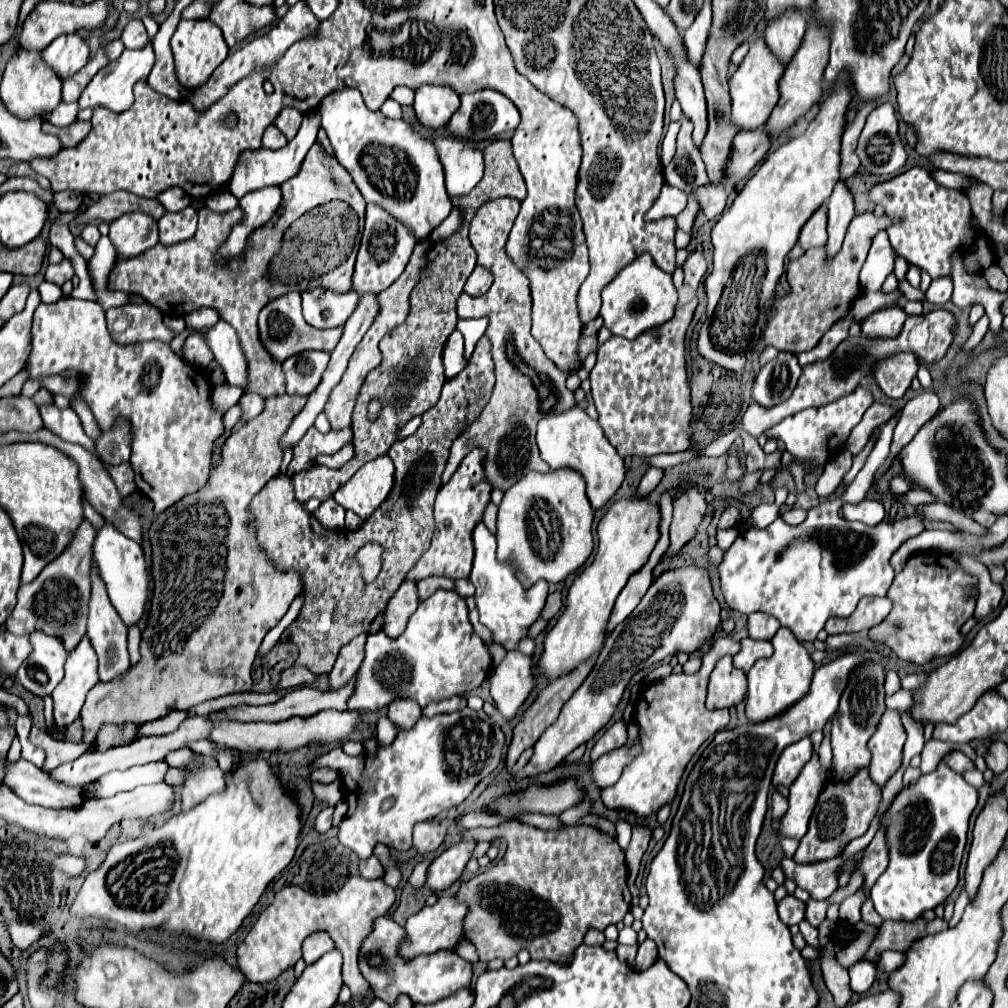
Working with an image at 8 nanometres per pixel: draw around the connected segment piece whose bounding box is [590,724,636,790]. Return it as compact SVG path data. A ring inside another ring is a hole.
M632 724L628 728L628 744L624 748L618 748L618 752L604 754L600 760L596 760L590 766L592 782L600 790L612 786L620 778L620 772L624 770L624 764L628 764L628 760L632 760L632 752L636 752L636 748L632 748L632 740L636 740L636 724Z

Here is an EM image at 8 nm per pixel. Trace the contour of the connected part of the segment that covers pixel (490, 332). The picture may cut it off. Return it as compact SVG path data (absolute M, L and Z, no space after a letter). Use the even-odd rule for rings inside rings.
M498 198L498 200L484 204L476 212L469 226L469 239L477 253L477 264L488 268L494 274L494 284L484 296L473 297L462 292L457 300L456 310L460 311L460 318L482 318L482 316L490 318L486 336L490 338L492 350L494 350L496 384L480 418L472 422L454 440L446 470L442 474L442 484L446 484L452 478L462 458L474 446L482 446L488 452L486 454L486 478L494 488L508 490L512 484L516 484L522 476L526 476L532 470L548 472L550 468L540 458L538 446L536 446L536 422L544 414L562 414L576 406L574 394L566 388L564 372L560 372L544 356L540 346L536 346L536 352L532 352L532 346L536 344L536 340L532 340L532 334L530 334L530 326L532 326L530 280L508 258L506 248L504 248L508 240L508 232L514 224L514 218L518 216L518 210L520 210L518 200Z

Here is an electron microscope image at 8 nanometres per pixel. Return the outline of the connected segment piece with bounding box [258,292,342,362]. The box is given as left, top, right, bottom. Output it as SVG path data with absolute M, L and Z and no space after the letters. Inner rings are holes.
M288 292L284 296L278 296L276 300L270 300L258 318L260 326L260 340L276 356L276 360L284 362L286 358L306 352L306 350L324 350L332 352L342 336L342 328L330 328L330 330L316 330L306 320L302 318L302 304L300 304L300 294L298 292Z

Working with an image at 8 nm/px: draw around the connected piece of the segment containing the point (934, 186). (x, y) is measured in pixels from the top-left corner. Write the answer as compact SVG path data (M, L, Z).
M914 166L884 184L876 184L870 190L870 200L874 204L882 204L888 216L900 218L900 224L892 224L892 228L888 228L888 238L894 252L908 260L908 264L926 270L934 280L952 276L954 254L962 256L966 272L984 272L986 268L998 262L994 246L988 238L984 240L982 234L976 238L976 242L970 238L968 230L972 210L968 196L964 192L940 186L920 166Z

